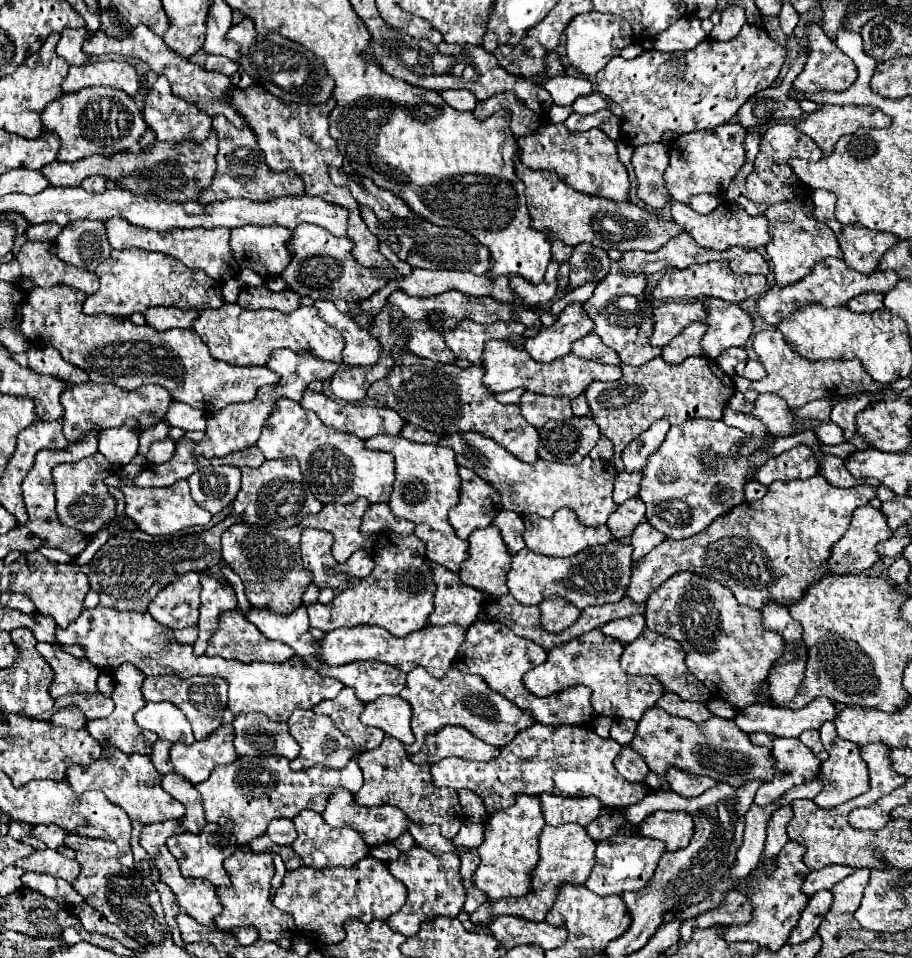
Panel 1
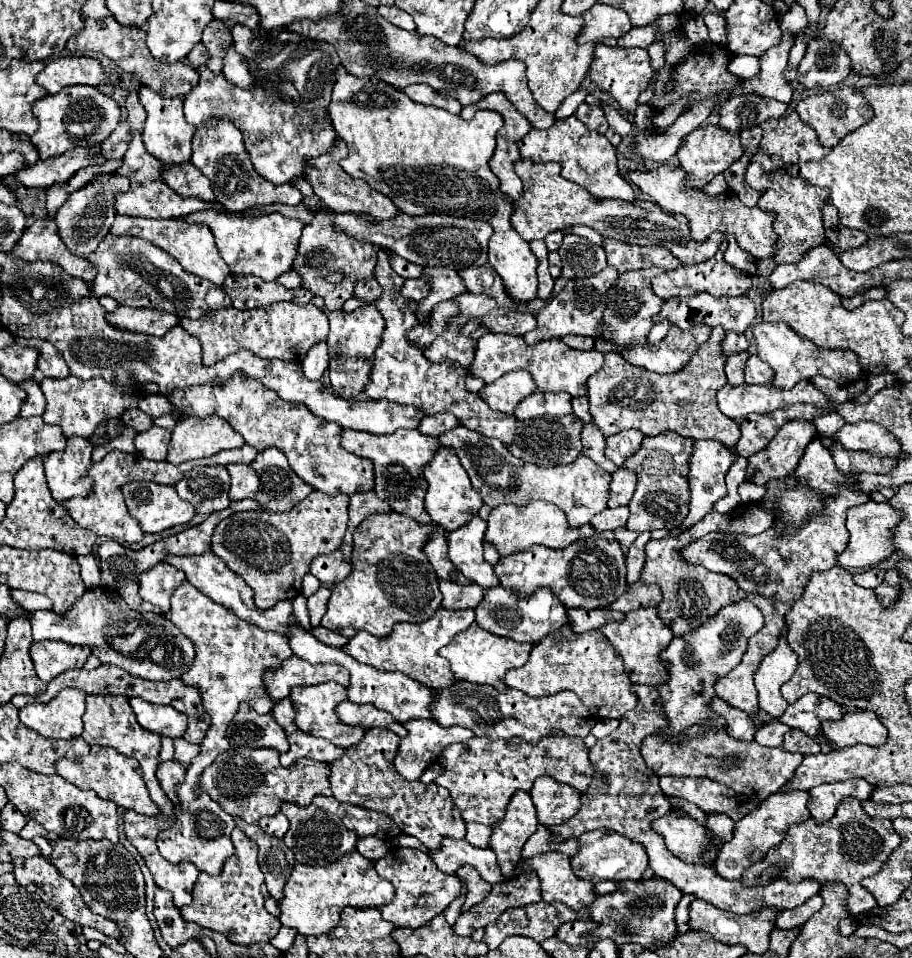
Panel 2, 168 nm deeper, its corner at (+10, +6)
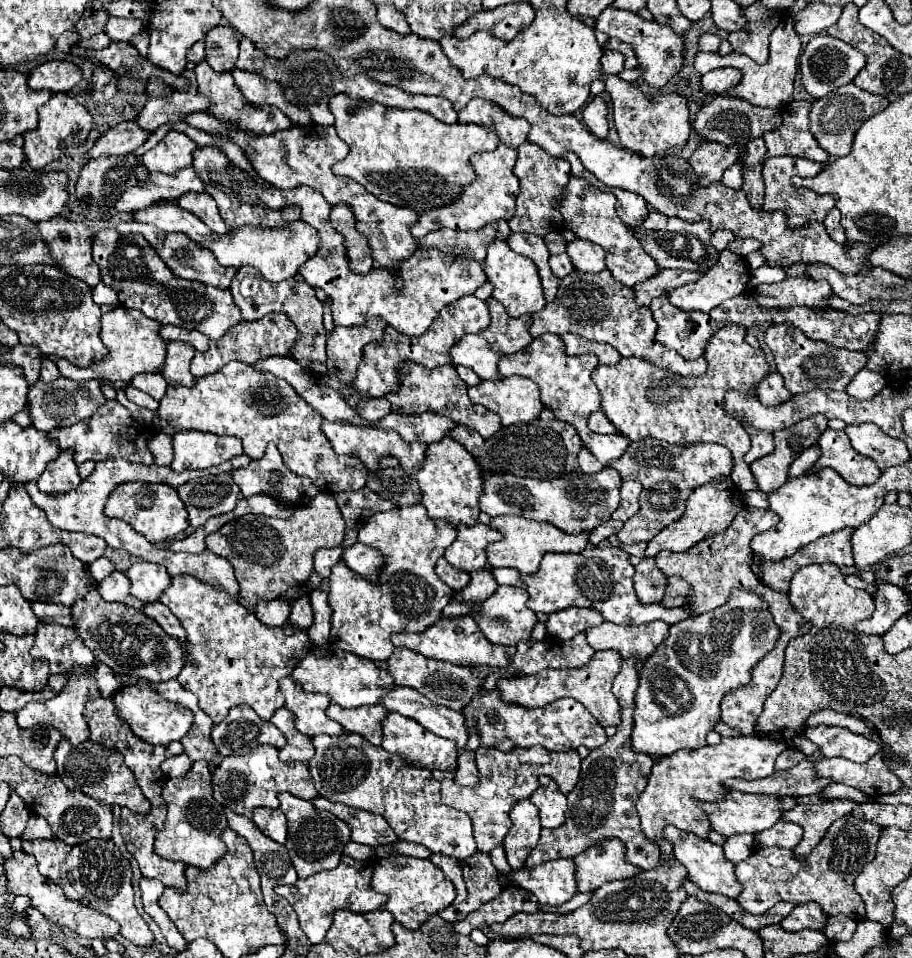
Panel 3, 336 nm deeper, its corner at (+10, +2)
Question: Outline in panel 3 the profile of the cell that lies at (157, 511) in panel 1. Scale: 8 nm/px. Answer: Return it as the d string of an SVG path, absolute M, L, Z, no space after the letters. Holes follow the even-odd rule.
M133 481L133 483L119 485L111 493L111 497L105 505L105 515L107 517L117 517L117 519L123 519L123 521L131 523L133 529L137 533L141 533L143 537L147 537L149 543L171 539L171 537L179 535L181 531L185 531L189 527L189 517L185 513L183 501L179 499L179 495L173 487L163 485L163 483Z

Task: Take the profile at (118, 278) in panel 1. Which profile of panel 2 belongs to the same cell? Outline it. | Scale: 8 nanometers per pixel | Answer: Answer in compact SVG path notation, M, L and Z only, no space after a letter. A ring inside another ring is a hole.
M107 235L101 245L89 255L89 261L97 267L97 277L91 287L93 297L109 295L121 305L161 309L189 319L197 319L203 317L203 313L231 307L231 299L221 287L183 271L183 267L173 257L169 257L169 253L153 247L145 239L129 235Z

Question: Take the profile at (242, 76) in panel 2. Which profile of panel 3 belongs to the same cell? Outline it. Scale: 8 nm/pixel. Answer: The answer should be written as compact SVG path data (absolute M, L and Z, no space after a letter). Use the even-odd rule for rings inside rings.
M233 69L231 71L235 77L235 85L239 87L239 91L245 95L247 101L251 101L253 105L275 105L279 107L295 125L305 127L311 125L311 117L309 113L297 109L295 105L291 105L285 95L281 93L279 83L265 79L263 75L257 75L253 71L245 71L245 69Z

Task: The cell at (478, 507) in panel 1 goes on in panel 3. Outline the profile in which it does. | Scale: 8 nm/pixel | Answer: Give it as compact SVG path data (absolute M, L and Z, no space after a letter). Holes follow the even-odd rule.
M445 437L439 443L427 447L427 459L417 473L417 481L421 487L421 503L427 509L431 519L443 519L451 525L475 525L479 517L479 495L481 495L481 473L475 465L475 459L463 445Z

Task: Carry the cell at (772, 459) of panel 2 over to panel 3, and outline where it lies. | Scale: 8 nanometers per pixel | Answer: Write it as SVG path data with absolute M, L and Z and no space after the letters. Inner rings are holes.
M811 415L791 427L785 427L785 429L773 433L775 451L749 465L751 473L757 481L757 487L765 493L771 493L779 485L783 485L787 481L791 463L809 445L813 445L825 429L827 429L827 417Z

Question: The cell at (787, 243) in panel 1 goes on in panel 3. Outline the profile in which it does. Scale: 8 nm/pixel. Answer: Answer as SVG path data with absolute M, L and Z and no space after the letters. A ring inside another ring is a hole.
M769 157L763 163L763 181L765 181L765 211L783 211L787 217L789 227L803 227L809 225L813 219L823 221L825 215L835 207L833 195L819 195L805 187L793 187L791 177L793 173L800 177L811 177L821 172L827 163L815 163L800 157Z

